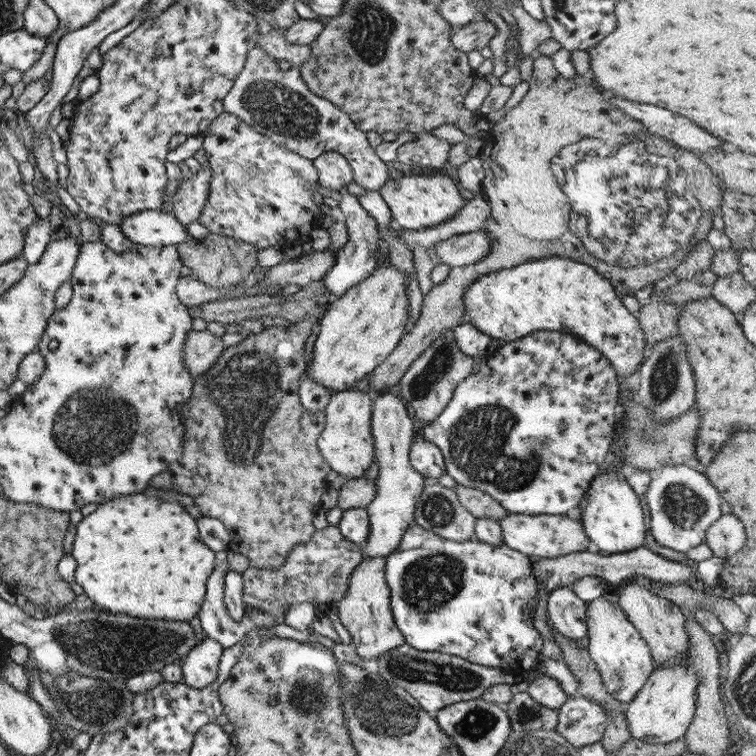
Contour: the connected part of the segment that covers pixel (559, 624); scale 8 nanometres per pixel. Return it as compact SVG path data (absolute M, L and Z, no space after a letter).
M559 587L549 592L546 603L546 620L557 633L571 641L585 638L586 602L577 598L569 587Z

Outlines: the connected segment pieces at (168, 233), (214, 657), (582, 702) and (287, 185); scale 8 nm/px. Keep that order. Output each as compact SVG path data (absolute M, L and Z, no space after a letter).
M143 210L117 225L133 245L163 247L189 240L186 228L168 210Z
M209 637L197 643L181 660L181 683L195 689L212 684L217 677L217 666L223 650L217 640Z
M573 697L558 708L558 722L554 732L573 747L593 744L605 731L608 717L605 708L584 697Z
M223 110L200 135L208 168L211 170L211 179L208 198L196 221L207 229L209 235L222 235L241 240L258 250L278 244L302 244L308 240L309 231L320 227L324 215L320 206L313 204L313 185L317 183L317 176L311 160L274 143L233 113Z

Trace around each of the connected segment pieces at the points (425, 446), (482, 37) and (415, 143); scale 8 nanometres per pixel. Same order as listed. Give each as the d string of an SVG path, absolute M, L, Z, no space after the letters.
M419 436L413 440L410 446L408 460L413 469L421 473L421 476L429 482L437 482L439 476L447 474L441 452L437 446Z
M477 19L465 24L465 26L454 27L449 41L453 47L463 51L479 51L487 47L487 42L497 34L497 28L490 21Z
M423 134L399 145L396 148L396 160L403 164L428 167L433 172L445 172L449 168L447 153L451 145L431 134Z

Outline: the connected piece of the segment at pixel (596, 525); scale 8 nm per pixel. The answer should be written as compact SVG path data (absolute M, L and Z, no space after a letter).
M603 470L598 473L589 488L585 490L581 524L585 535L592 547L602 554L629 552L643 547L645 524L643 524L643 510L639 498L627 484L625 476L620 472Z

